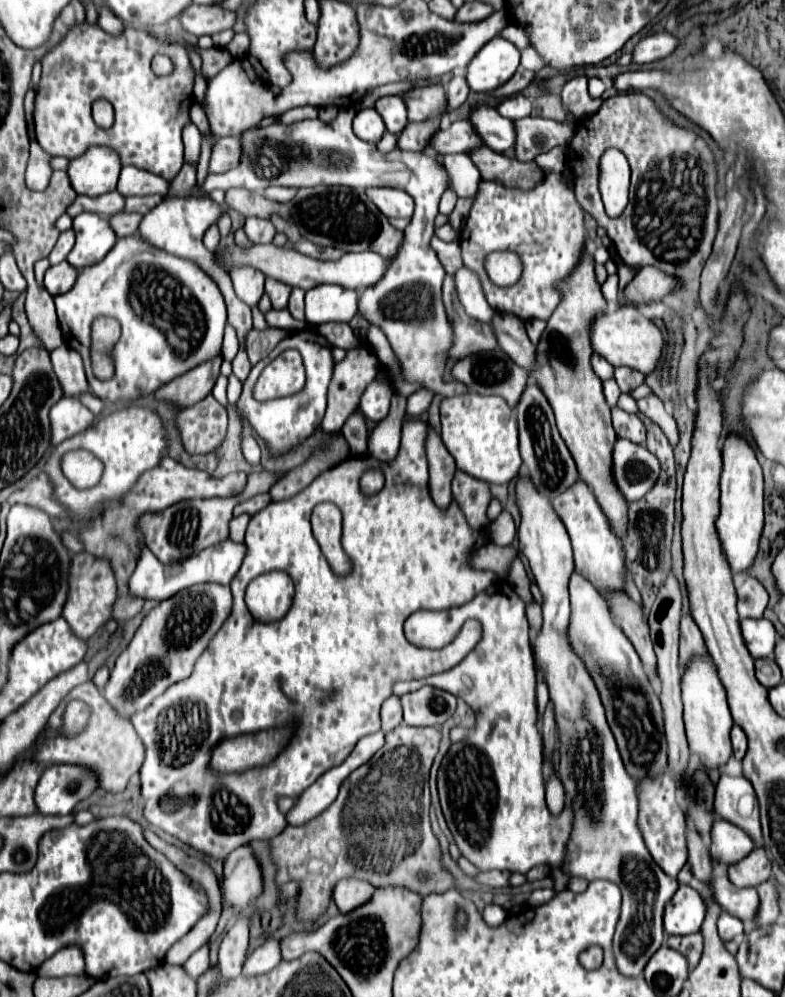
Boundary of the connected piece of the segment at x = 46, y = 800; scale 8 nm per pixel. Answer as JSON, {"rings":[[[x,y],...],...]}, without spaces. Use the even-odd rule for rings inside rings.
{"rings":[[[57,765],[45,769],[35,789],[35,803],[43,815],[69,815],[73,807],[97,789],[97,779],[87,769]]]}

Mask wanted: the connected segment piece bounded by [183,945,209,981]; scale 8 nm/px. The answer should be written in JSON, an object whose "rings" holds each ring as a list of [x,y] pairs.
{"rings":[[[203,945],[199,951],[195,951],[195,953],[187,959],[187,963],[185,963],[183,967],[185,967],[187,973],[197,981],[197,977],[199,977],[203,971],[207,971],[207,965],[209,965],[209,947]]]}

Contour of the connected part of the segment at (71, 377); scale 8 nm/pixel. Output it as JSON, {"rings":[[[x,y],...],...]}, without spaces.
{"rings":[[[61,345],[51,351],[51,363],[57,379],[63,385],[65,395],[83,395],[89,391],[83,361],[77,351],[69,349],[67,345]]]}

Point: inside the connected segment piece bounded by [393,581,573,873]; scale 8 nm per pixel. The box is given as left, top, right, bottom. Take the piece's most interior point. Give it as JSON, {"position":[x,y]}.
{"position":[491,786]}

